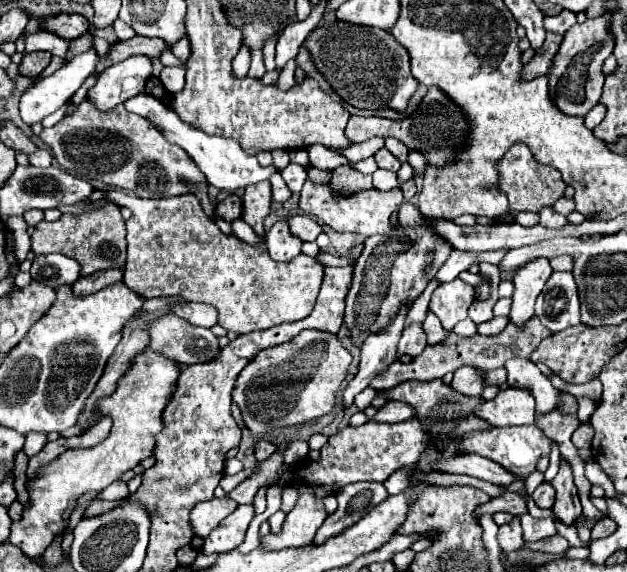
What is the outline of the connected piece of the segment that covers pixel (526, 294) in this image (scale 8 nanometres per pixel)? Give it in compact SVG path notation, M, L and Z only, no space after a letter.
M533 259L513 273L515 293L512 297L509 319L517 325L523 325L533 315L533 305L541 289L545 287L553 269L549 267L549 259Z

